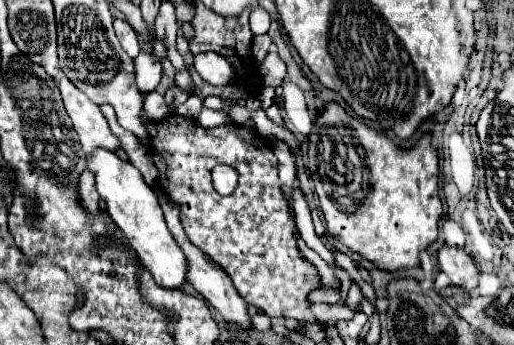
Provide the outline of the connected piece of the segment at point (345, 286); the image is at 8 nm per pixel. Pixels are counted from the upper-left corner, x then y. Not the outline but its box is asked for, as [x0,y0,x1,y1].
[334,271,351,305]

